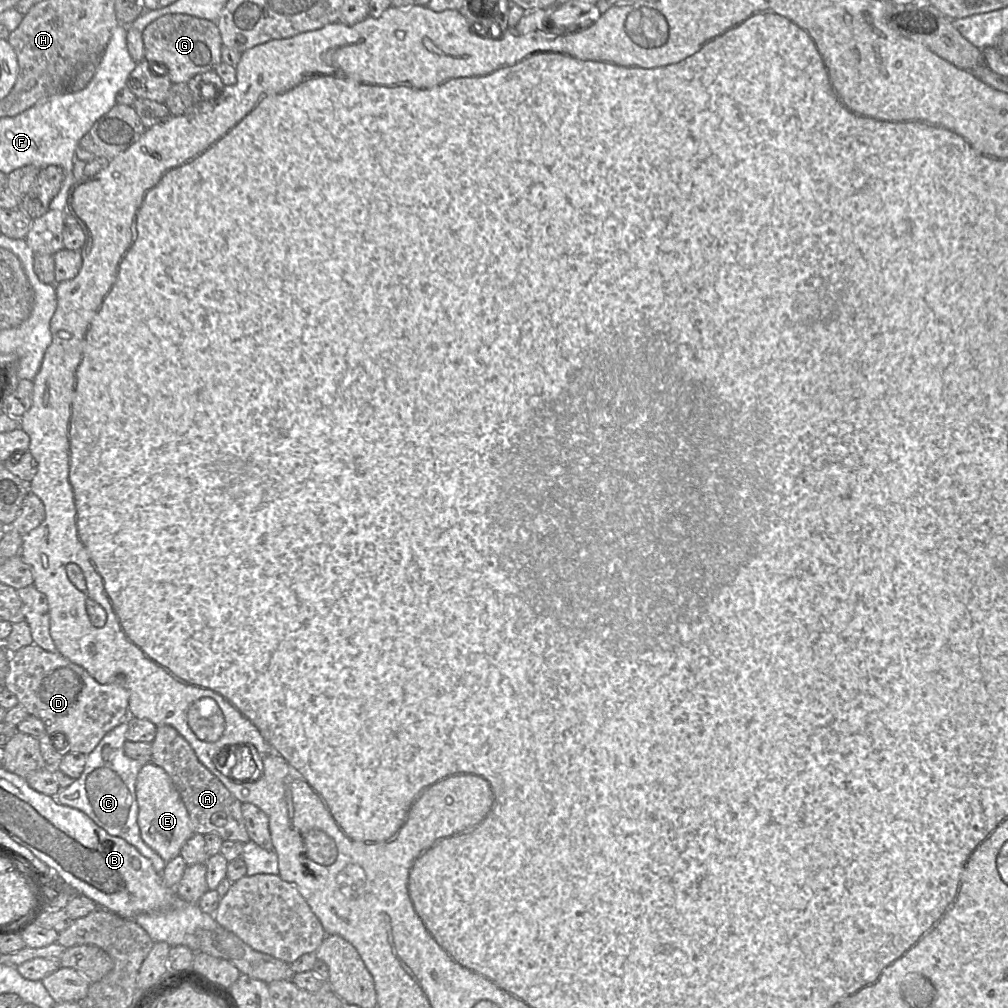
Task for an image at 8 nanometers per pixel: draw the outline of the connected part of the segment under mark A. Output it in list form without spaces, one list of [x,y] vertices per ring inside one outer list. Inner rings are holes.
[[[169,725],[157,726],[151,746],[151,762],[162,767],[170,776],[186,806],[194,834],[216,833],[223,840],[240,841],[242,843],[250,841],[241,811],[242,803],[199,761],[190,744],[175,728]]]

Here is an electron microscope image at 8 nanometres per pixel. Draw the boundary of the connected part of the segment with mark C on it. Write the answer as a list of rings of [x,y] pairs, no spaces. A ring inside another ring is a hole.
[[[127,720],[110,730],[87,755],[81,776],[67,788],[60,789],[55,799],[62,805],[84,812],[110,835],[126,840],[151,861],[158,873],[161,873],[166,861],[142,840],[137,822],[136,780],[140,769],[148,762],[132,759],[125,754],[127,730]]]

